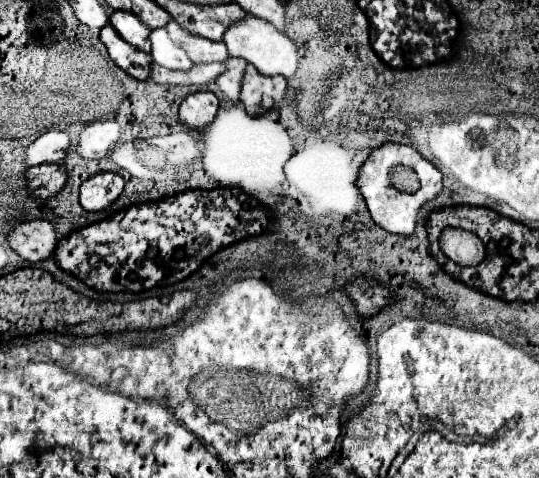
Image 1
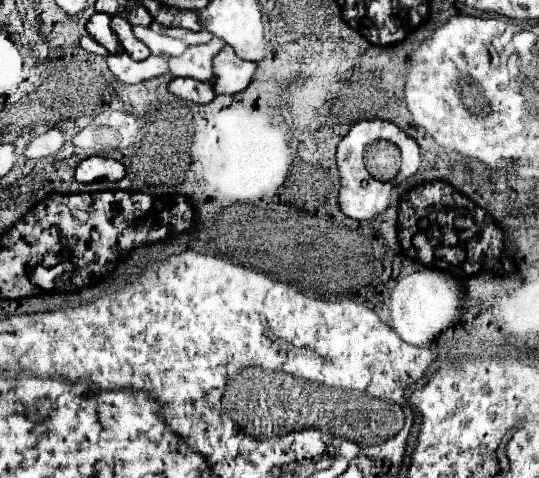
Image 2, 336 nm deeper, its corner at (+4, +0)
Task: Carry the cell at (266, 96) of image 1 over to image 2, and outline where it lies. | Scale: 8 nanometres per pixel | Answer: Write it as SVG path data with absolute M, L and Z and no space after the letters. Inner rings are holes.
M225 46L213 62L213 88L217 94L237 94L243 92L249 82L253 80L253 74L257 70L255 62L247 62L235 54L231 46Z

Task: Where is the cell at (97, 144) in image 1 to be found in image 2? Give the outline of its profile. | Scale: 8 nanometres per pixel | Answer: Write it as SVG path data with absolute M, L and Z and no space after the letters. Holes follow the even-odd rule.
M51 128L51 130L43 132L41 136L33 138L23 154L27 158L45 158L45 156L59 152L67 144L67 140L69 140L67 132L63 132L61 128Z

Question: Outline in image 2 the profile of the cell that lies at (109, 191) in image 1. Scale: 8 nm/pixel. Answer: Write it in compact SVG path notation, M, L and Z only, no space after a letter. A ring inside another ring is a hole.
M93 156L83 160L77 170L75 170L75 178L83 184L95 182L95 180L121 180L125 176L125 166L117 160L111 158L103 158L103 156Z

